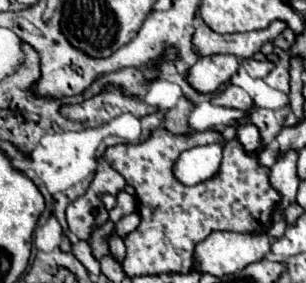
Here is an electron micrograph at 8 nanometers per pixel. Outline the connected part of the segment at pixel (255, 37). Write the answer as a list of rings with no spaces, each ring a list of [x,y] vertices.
[[[276,20],[264,30],[256,32],[244,32],[244,34],[216,34],[206,24],[200,24],[194,30],[192,44],[196,48],[196,54],[202,56],[214,56],[214,54],[234,54],[240,58],[252,58],[264,42],[272,42],[282,30],[286,28],[284,22]]]

